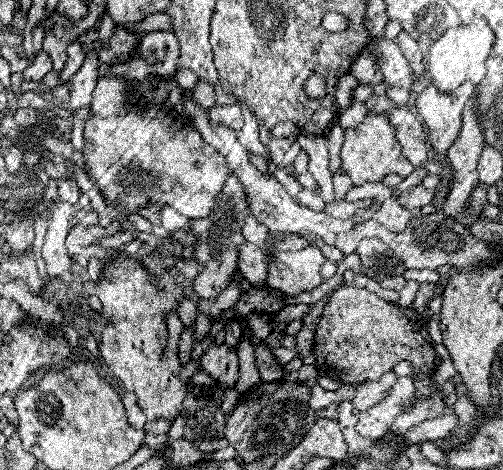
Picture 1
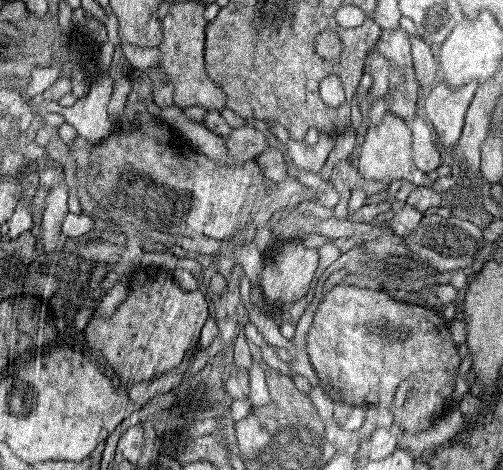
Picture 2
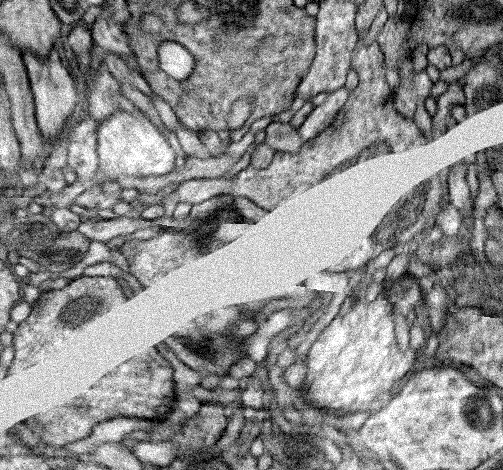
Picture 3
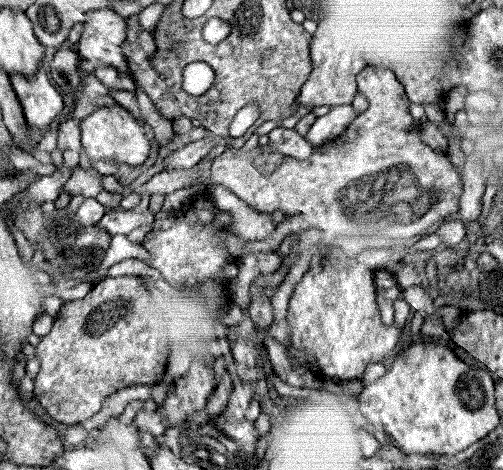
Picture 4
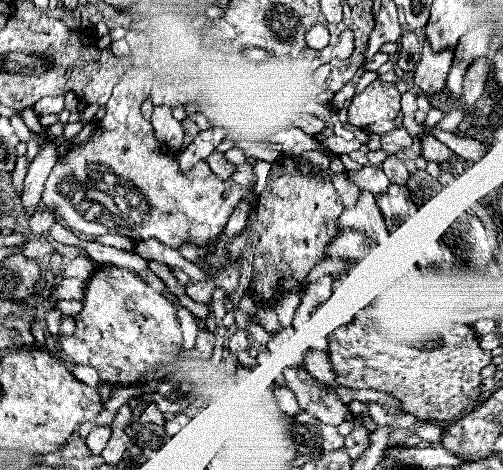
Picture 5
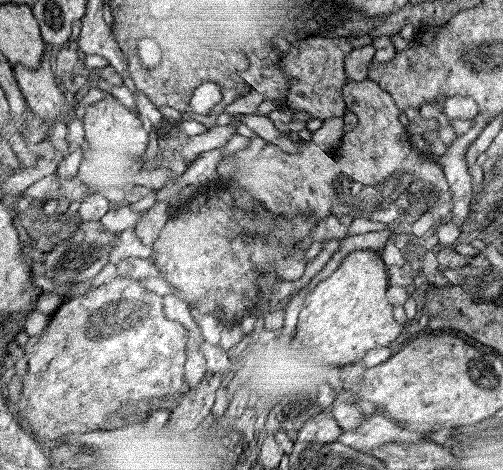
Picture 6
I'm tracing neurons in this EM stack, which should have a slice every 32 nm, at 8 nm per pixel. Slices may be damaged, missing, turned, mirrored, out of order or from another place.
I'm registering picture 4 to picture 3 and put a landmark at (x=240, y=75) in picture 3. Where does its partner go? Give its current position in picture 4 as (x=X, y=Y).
(x=247, y=85)

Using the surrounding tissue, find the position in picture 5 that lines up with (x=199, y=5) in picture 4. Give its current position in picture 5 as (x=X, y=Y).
(x=331, y=11)

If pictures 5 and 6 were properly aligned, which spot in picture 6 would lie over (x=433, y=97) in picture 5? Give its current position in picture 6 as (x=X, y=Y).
(x=44, y=126)

